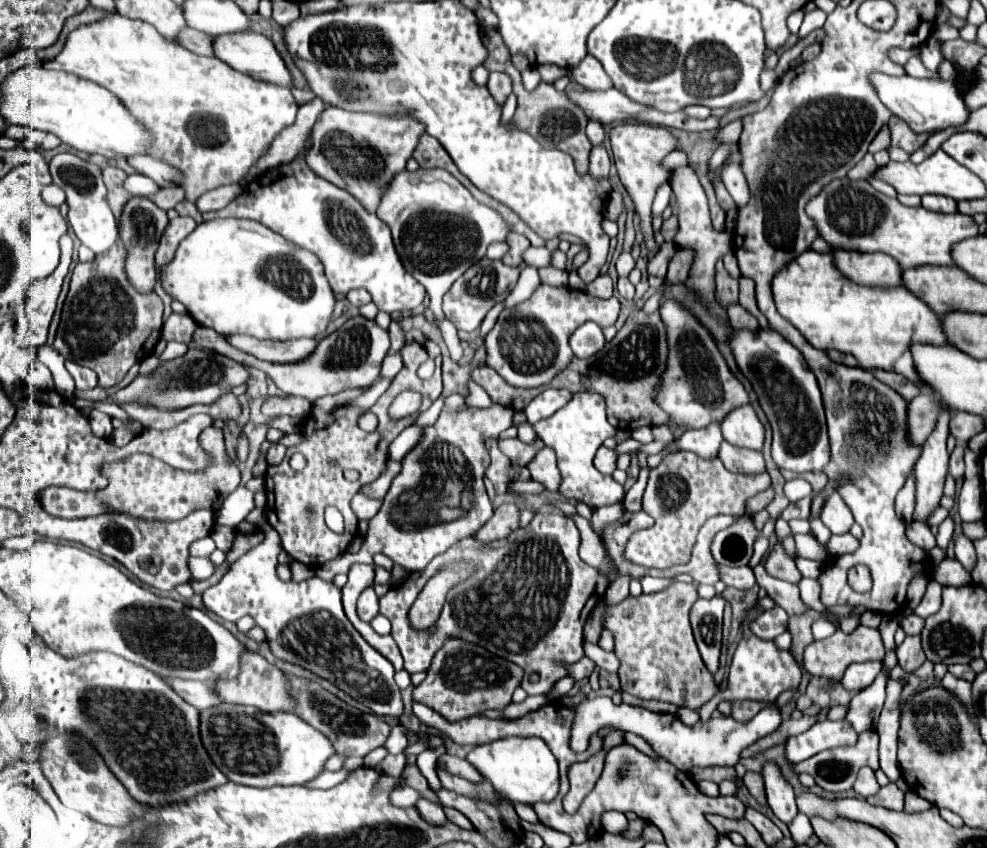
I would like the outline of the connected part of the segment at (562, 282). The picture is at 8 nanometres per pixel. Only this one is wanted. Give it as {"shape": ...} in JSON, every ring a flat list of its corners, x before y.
{"shape":[[540,268,540,278,544,284,552,284,552,286,568,286,568,272,566,270,558,270,558,268]]}

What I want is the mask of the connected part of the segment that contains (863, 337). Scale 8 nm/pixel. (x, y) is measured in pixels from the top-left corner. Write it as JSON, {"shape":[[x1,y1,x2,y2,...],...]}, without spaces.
{"shape":[[808,250,796,258,788,270,776,274,772,292,778,312,792,322,812,346,850,352,866,370,894,370,912,380,920,390,926,388,934,392,918,376,910,348,912,344,950,344,944,332,944,316,936,314,908,288,868,288,854,284,836,268,832,252]]}

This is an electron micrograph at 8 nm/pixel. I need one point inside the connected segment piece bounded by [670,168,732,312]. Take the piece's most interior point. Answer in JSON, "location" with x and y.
{"location":[696,231]}

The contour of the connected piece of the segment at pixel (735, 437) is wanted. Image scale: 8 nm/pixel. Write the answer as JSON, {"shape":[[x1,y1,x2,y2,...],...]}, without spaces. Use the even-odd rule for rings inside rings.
{"shape":[[750,404,738,406,722,420,722,436,734,446,762,450,764,426]]}

